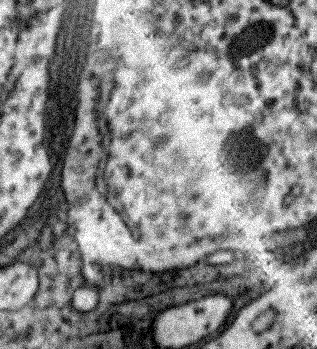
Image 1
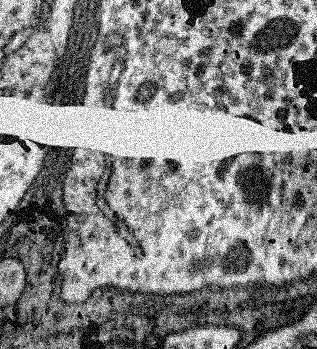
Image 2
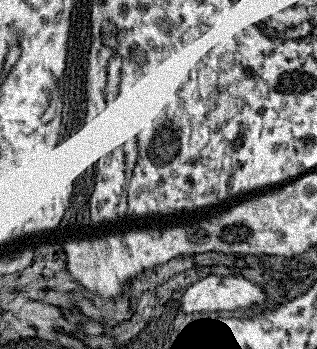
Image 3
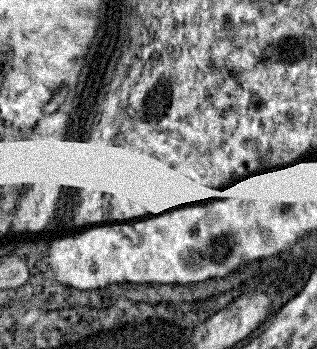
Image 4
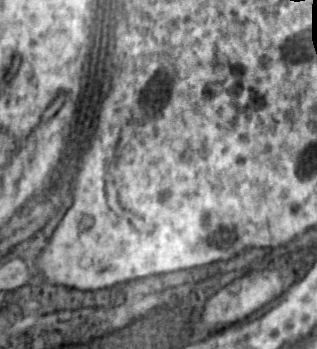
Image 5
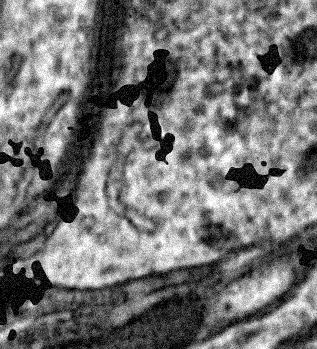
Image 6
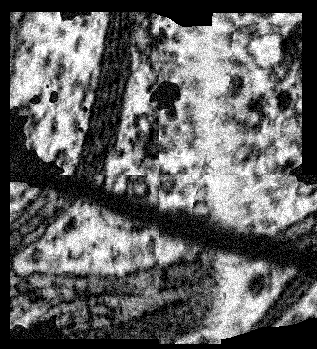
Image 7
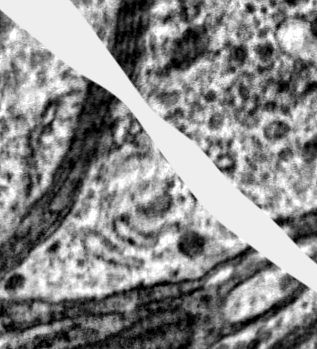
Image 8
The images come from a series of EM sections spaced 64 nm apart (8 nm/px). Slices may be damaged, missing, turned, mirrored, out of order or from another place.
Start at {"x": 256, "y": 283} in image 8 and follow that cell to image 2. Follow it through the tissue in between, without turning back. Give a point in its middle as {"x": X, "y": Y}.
{"x": 208, "y": 345}

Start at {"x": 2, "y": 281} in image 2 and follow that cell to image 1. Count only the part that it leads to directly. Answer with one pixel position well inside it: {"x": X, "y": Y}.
{"x": 12, "y": 288}

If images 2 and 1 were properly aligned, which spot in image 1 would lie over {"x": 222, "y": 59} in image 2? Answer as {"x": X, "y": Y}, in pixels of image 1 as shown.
{"x": 215, "y": 54}

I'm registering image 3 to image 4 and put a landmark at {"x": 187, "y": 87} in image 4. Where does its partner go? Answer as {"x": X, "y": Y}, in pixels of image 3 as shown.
{"x": 198, "y": 121}

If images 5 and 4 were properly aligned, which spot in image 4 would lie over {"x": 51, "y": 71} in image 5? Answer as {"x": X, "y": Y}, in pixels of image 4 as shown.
{"x": 50, "y": 67}

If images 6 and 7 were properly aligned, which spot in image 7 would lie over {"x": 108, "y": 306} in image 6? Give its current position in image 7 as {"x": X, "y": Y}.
{"x": 119, "y": 298}

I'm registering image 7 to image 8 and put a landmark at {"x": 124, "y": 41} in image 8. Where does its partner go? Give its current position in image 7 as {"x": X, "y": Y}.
{"x": 106, "y": 109}

